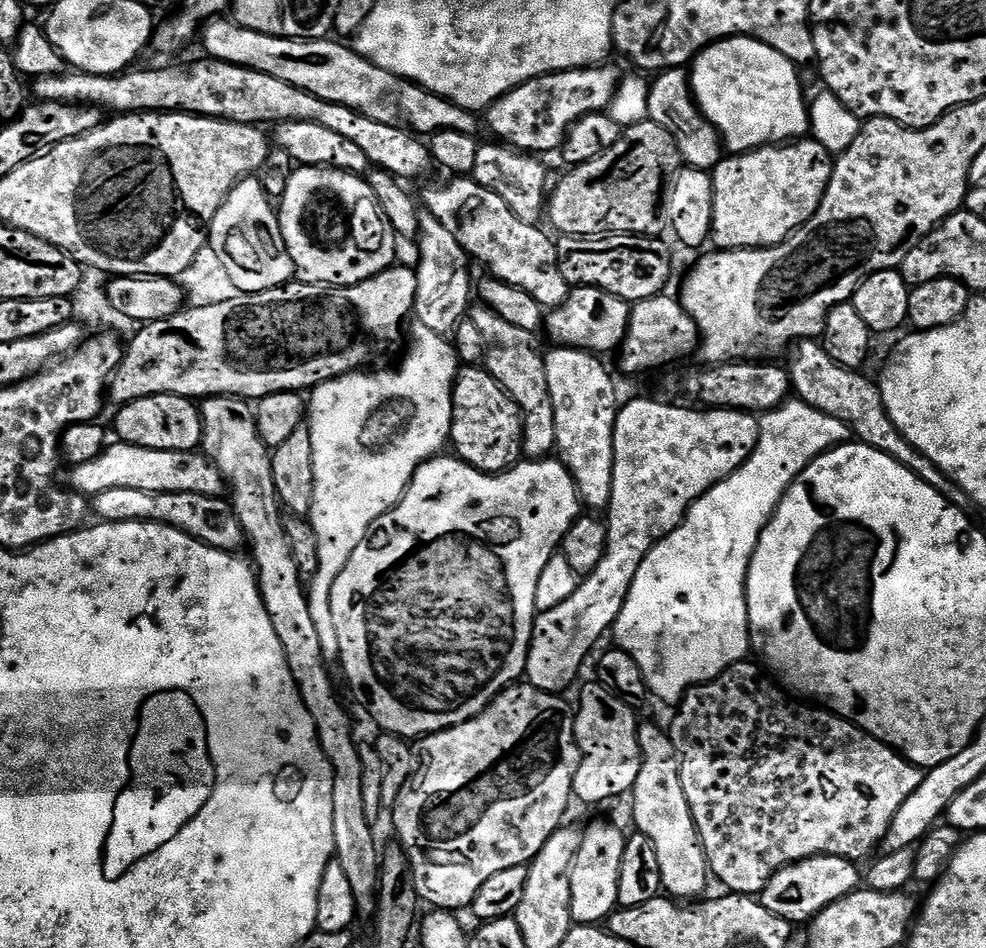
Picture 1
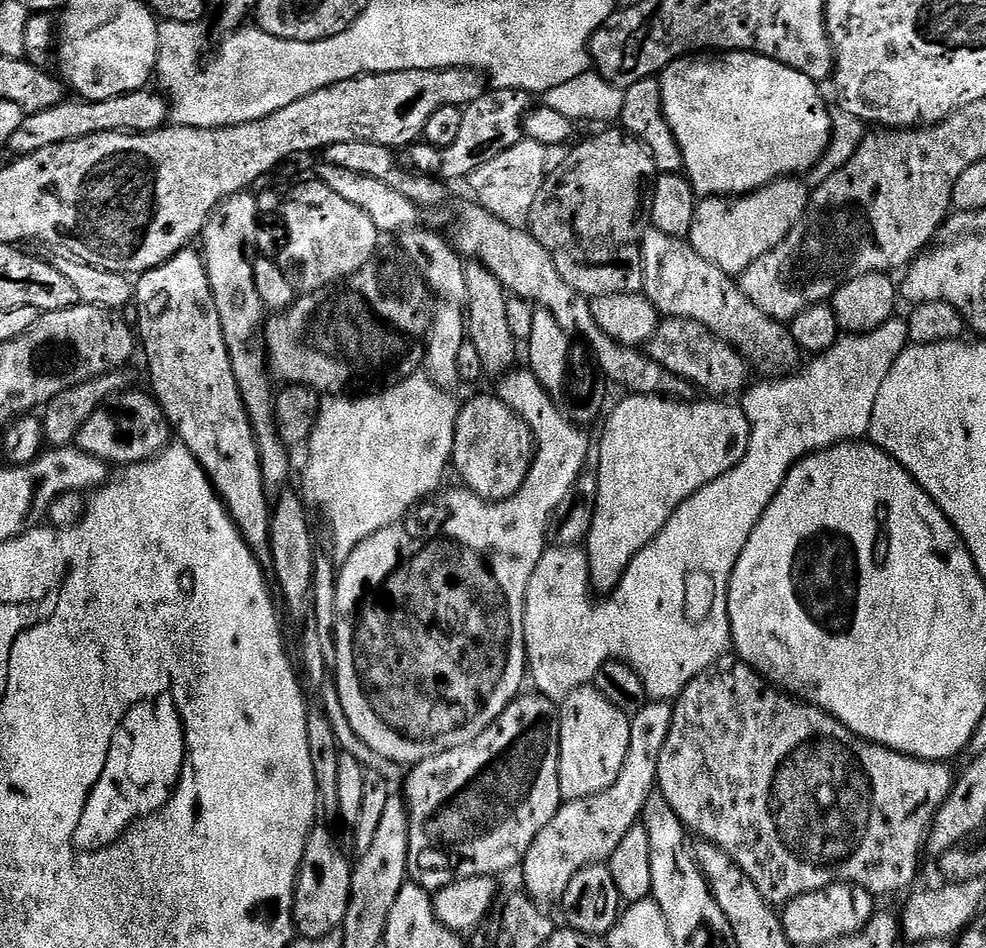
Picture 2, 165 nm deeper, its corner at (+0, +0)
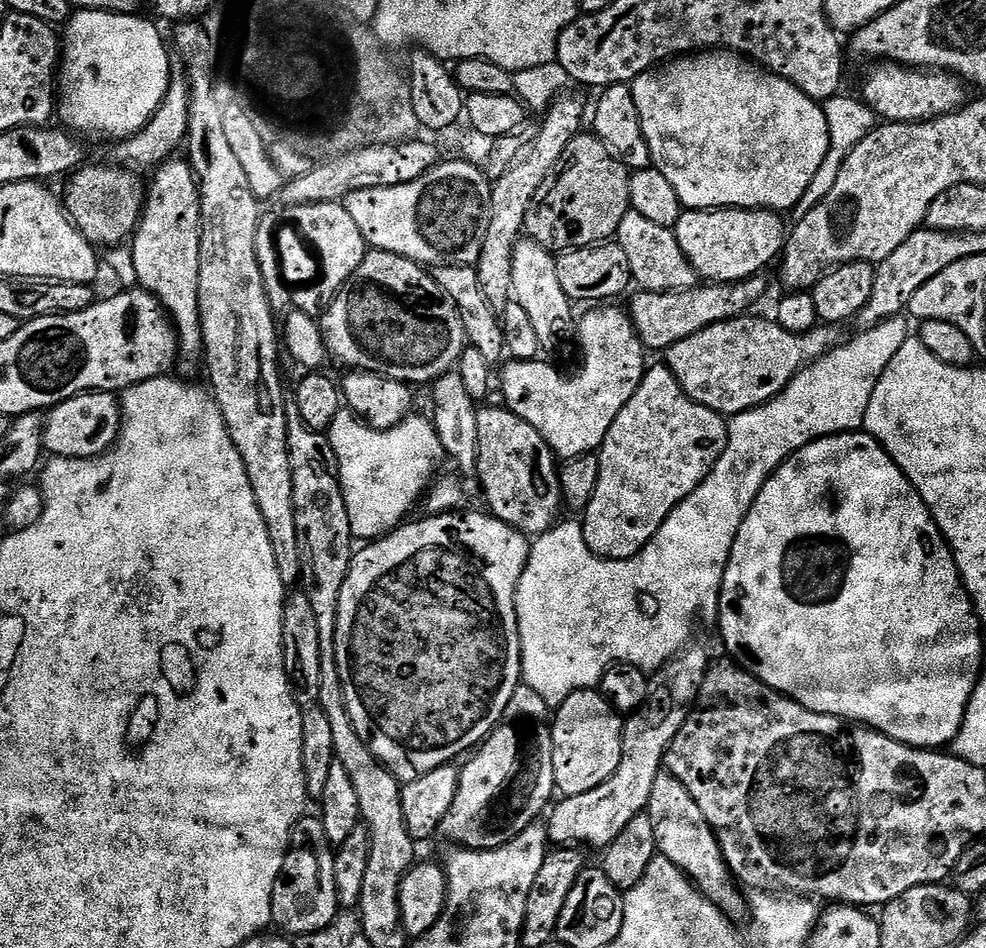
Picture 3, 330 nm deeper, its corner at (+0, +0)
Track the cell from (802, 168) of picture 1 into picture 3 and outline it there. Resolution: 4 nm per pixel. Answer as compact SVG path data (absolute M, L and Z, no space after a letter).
M714 208L681 211L675 226L678 246L694 266L701 281L734 284L751 276L759 276L768 263L784 251L785 217L766 208Z

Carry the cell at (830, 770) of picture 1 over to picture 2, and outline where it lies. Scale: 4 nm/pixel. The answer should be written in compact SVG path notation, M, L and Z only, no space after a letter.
M725 654L693 678L676 697L670 734L666 734L666 746L662 746L656 778L659 795L670 802L674 814L678 814L685 829L693 833L696 831L701 841L721 848L743 870L746 878L758 886L758 894L762 894L765 902L783 906L802 894L829 888L831 884L851 884L853 888L865 888L876 898L881 898L887 892L900 892L908 887L911 889L911 884L916 880L916 871L920 868L920 852L922 856L926 848L928 827L932 825L936 811L944 805L952 792L954 772L952 776L948 767L947 763L938 760L917 760L914 756L903 756L891 748L883 748L881 744L855 736L847 726L829 716L823 708L785 694L769 684L739 656Z

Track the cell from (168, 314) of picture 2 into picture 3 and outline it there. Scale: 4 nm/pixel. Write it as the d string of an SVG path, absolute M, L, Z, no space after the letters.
M169 158L155 169L152 184L147 185L146 199L144 201L144 211L141 215L139 224L136 225L136 231L130 240L130 251L134 258L134 270L138 270L137 285L148 292L159 302L164 311L168 313L168 318L175 329L175 340L178 345L178 352L181 357L196 356L199 357L204 351L204 339L202 338L202 322L200 321L200 307L198 306L198 270L200 269L200 185L196 183L196 175L192 173L192 165L184 158Z

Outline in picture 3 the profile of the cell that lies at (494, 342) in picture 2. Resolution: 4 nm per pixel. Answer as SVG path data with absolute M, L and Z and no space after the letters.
M561 94L553 100L552 104L549 105L548 111L543 113L542 119L544 120L541 124L538 124L538 131L536 136L533 138L531 144L527 145L526 151L521 155L520 159L514 161L511 166L505 168L503 172L499 173L495 177L492 185L492 213L490 214L490 230L486 230L486 243L482 246L482 254L478 258L478 262L474 266L476 273L478 274L478 286L482 286L482 294L486 294L486 302L490 302L490 306L497 314L504 311L504 308L510 303L510 297L512 295L512 283L514 282L514 246L518 241L522 239L522 233L524 232L524 219L526 214L530 210L530 202L534 202L534 194L538 194L538 186L542 186L542 182L546 178L546 174L550 174L550 170L554 170L554 166L558 162L558 158L562 158L562 150L566 150L566 146L576 136L581 135L582 129L580 128L583 124L586 124L586 116L584 120L584 100L580 96L568 96L569 94Z

